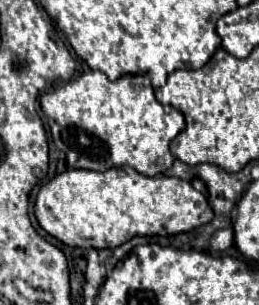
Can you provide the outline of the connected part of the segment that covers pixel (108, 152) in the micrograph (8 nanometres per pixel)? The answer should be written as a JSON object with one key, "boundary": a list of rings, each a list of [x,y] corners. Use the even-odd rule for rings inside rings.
{"boundary":[[[91,70],[71,80],[67,86],[43,94],[41,110],[47,116],[51,138],[55,146],[67,154],[67,164],[71,168],[87,170],[109,170],[115,166],[131,166],[143,176],[163,174],[173,166],[173,154],[169,152],[169,142],[185,128],[185,118],[175,108],[165,108],[157,102],[153,86],[147,76],[121,76],[119,80],[109,80],[103,72]]]}

